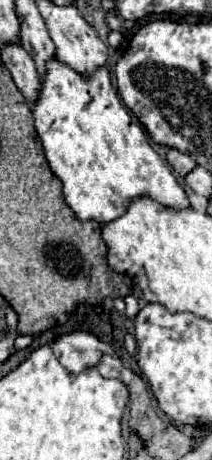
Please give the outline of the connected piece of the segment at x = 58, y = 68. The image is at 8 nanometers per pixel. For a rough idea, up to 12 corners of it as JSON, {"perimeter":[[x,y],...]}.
{"perimeter":[[47,60],[33,118],[79,220],[189,206],[105,66]]}

